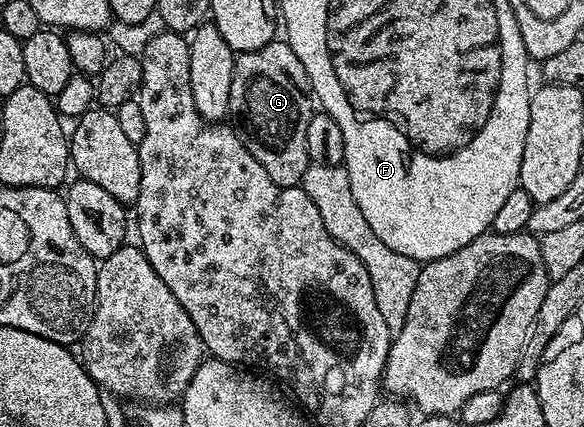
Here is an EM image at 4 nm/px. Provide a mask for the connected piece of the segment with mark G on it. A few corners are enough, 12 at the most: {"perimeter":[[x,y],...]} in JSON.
{"perimeter":[[285,41],[234,60],[229,118],[281,187],[311,165],[308,73]]}

